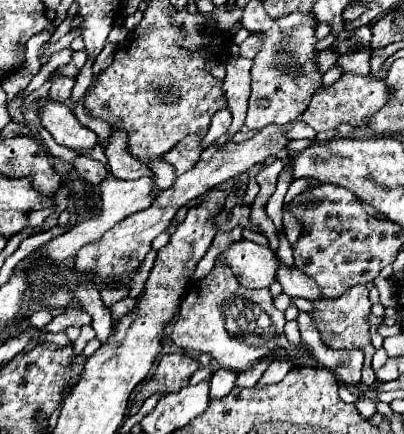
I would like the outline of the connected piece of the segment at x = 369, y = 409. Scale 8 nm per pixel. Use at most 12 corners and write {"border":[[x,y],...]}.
{"border":[[364,395],[355,405],[362,416],[377,412],[376,403]]}

